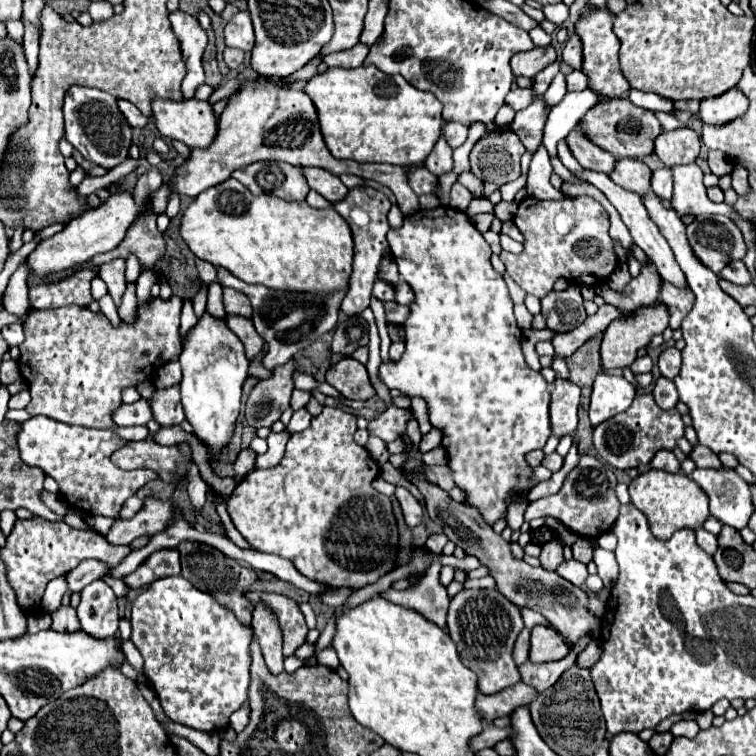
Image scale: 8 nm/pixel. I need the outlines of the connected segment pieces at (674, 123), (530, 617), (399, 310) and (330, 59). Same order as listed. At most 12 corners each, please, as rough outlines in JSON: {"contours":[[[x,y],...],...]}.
{"contours":[[[655,113],[663,131],[687,127],[687,124],[669,115]],[[521,609],[525,627],[533,629],[535,625],[553,627],[543,615]],[[398,305],[386,313],[387,324],[403,324],[409,306]],[[365,43],[347,51],[325,55],[329,67],[353,69],[363,65],[369,53]]]}

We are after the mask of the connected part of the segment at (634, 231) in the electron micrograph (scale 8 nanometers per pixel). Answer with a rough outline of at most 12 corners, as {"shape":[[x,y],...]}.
{"shape":[[605,173],[575,175],[595,185],[619,211],[635,245],[655,263],[663,281],[687,279],[641,197]]}

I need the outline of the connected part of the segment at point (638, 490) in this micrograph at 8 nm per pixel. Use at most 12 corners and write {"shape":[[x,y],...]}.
{"shape":[[647,469],[631,503],[657,539],[697,529],[707,493],[685,473]]}

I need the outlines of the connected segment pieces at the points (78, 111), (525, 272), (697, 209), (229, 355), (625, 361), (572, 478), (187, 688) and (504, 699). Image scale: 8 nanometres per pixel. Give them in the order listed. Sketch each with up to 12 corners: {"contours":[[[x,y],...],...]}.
{"contours":[[[91,87],[65,95],[65,137],[111,171],[129,157],[117,99]],[[525,197],[521,255],[499,257],[539,299],[561,277],[597,287],[619,263],[591,197]],[[695,165],[673,167],[671,207],[679,215],[731,217],[727,203],[713,203]],[[205,313],[179,355],[185,419],[209,465],[229,445],[249,361]],[[663,303],[615,319],[603,333],[601,367],[625,369],[663,333]],[[583,455],[557,495],[529,503],[525,521],[553,517],[579,537],[619,515],[617,479]],[[177,577],[133,603],[163,713],[221,733],[247,701],[253,631]],[[523,681],[479,695],[477,709],[485,719],[507,717],[537,697]]]}

